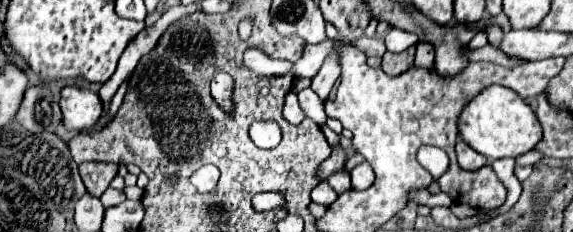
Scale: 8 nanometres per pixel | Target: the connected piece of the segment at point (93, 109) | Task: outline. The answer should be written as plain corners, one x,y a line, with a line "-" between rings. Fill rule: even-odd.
66,86
62,88
62,116
64,116
64,126
68,130
90,130
100,114
102,114
102,100
96,92
86,90
86,88
76,88
76,86

